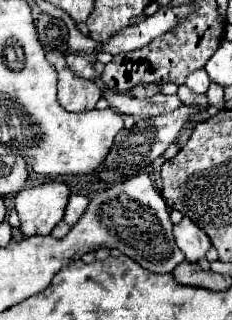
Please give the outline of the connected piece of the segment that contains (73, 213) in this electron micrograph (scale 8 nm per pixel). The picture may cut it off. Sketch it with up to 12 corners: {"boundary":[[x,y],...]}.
{"boundary":[[71,195],[63,219],[75,225],[87,209],[85,195]]}

